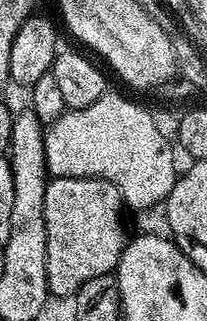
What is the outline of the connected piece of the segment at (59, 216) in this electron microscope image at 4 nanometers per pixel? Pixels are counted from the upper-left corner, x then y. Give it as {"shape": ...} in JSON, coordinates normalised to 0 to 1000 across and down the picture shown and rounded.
{"shape":[[[275,548],[232,558],[208,676],[227,720],[227,903],[251,925],[357,925],[362,907],[411,891],[430,866],[488,866],[551,850],[623,745],[623,723],[594,713],[594,660],[604,664],[594,611],[565,592],[565,579],[531,573],[522,561],[473,561],[444,548]]]}

